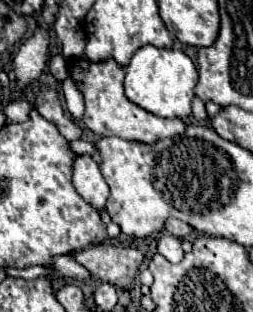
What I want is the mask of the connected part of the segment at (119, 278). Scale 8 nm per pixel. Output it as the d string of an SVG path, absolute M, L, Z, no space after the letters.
M112 244L84 248L80 252L74 252L72 258L88 268L94 278L124 286L128 290L134 286L134 276L144 260L142 252L136 248L120 248Z

